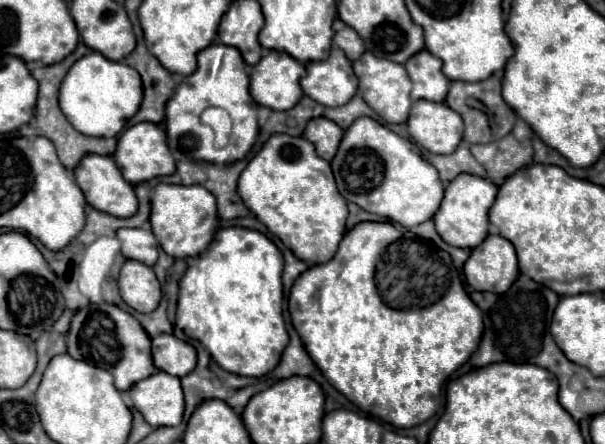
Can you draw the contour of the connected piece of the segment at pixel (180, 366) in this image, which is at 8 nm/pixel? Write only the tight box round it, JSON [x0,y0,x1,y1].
[151,334,197,378]

